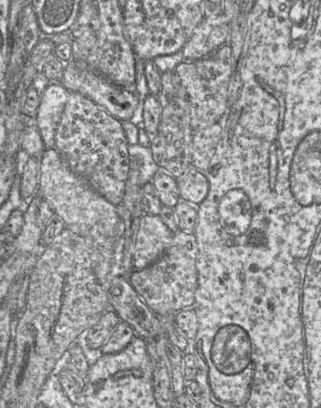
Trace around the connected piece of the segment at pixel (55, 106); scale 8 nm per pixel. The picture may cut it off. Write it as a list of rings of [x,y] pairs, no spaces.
[[[60,82],[41,84],[41,100],[33,119],[41,134],[45,149],[55,148],[55,134],[69,97],[69,91]]]

